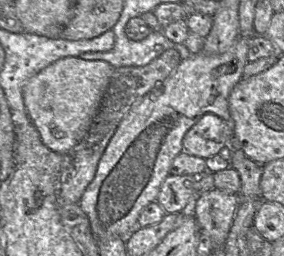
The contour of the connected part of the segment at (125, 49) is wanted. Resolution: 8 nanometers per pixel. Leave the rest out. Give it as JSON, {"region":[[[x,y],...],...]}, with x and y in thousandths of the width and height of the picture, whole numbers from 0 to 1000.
{"region":[[[532,121],[514,148],[468,160],[430,133],[405,137],[405,172],[380,203],[303,203],[278,219],[299,234],[370,238],[398,262],[511,258],[592,191],[620,195],[637,234],[676,211],[648,172],[616,168],[585,148],[570,125]]]}

